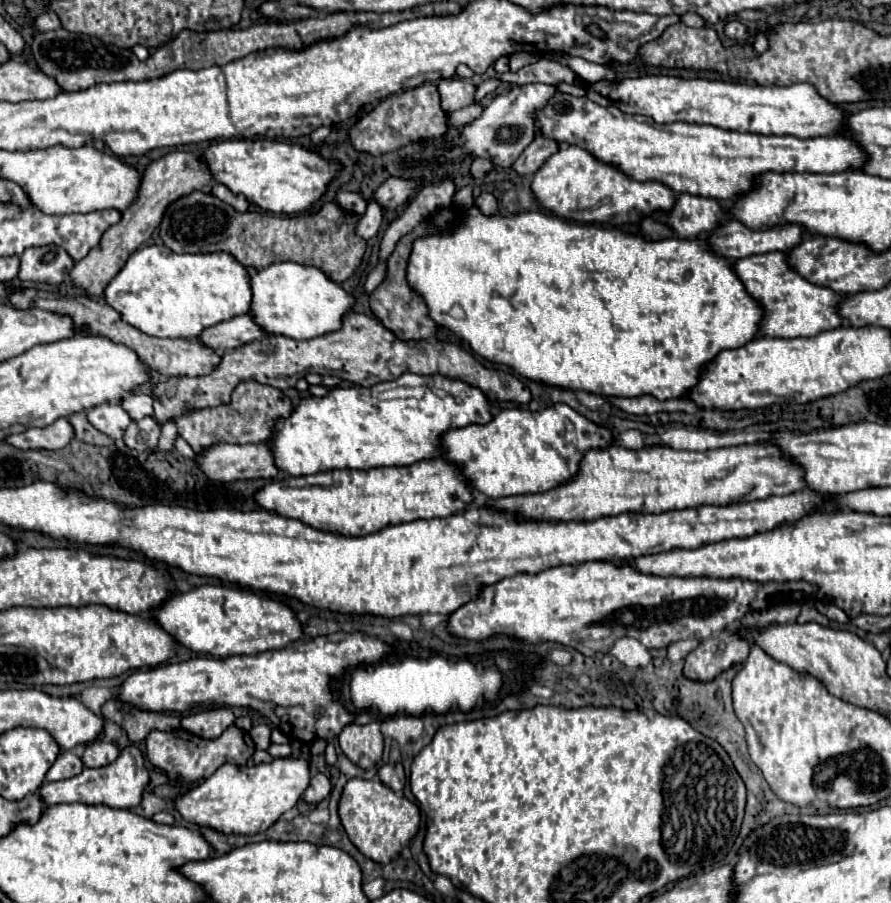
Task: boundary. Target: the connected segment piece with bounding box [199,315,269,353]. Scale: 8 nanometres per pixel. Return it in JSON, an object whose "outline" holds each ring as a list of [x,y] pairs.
{"outline":[[[239,315],[231,321],[223,321],[215,327],[209,327],[201,333],[199,341],[205,343],[207,347],[215,349],[217,353],[229,353],[231,349],[237,349],[239,345],[251,343],[255,339],[267,337],[269,333],[255,323],[251,315]]]}

